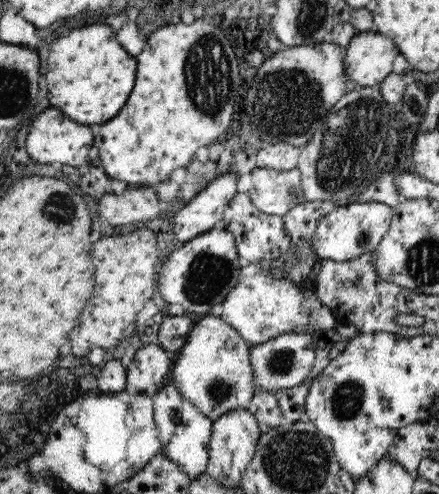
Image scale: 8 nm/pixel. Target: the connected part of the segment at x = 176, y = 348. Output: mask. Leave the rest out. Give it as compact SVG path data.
M184 313L179 316L164 315L160 332L158 332L158 342L166 351L168 356L176 356L184 346L196 318Z

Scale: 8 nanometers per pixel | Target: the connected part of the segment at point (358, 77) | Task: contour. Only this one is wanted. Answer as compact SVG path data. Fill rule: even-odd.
M358 32L345 48L344 65L354 83L362 87L380 85L392 72L398 48L382 34Z

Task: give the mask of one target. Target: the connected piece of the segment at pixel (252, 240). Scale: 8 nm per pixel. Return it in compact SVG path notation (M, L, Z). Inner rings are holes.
M236 193L223 212L226 230L234 236L237 246L239 264L244 267L248 263L266 263L270 258L278 258L290 248L290 237L284 233L282 218L268 215L256 209L249 193Z

